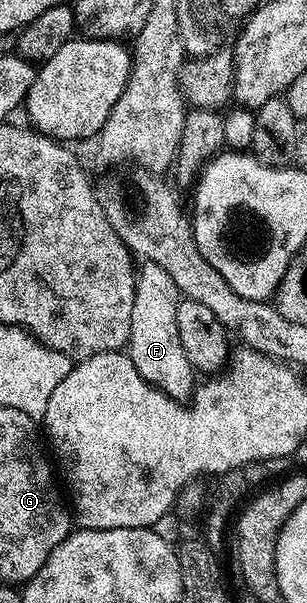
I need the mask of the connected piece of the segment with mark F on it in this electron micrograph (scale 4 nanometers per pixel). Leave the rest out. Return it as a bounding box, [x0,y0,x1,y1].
[127,261,196,401]

